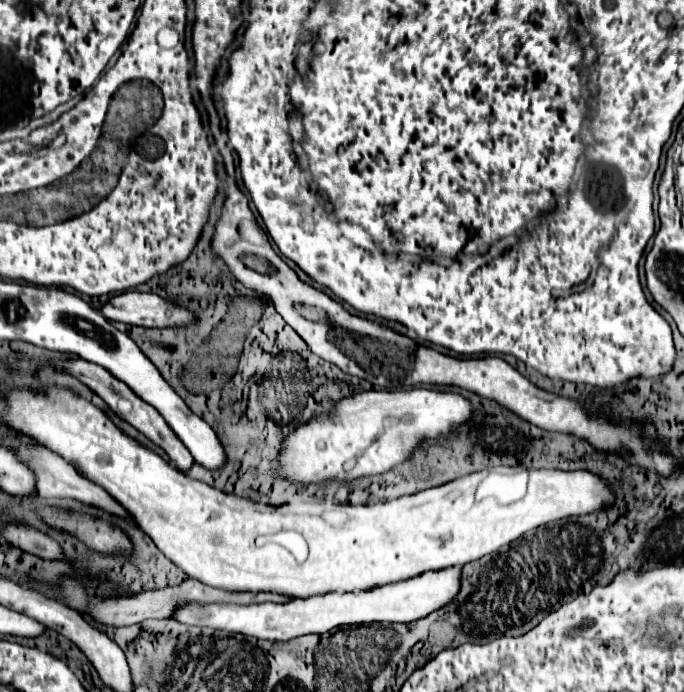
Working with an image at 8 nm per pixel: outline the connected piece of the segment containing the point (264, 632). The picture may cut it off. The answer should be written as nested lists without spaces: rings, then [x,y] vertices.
[[[460,566],[456,568],[444,568],[440,572],[424,572],[420,576],[414,576],[410,580],[402,580],[400,584],[386,584],[376,586],[366,592],[358,594],[340,594],[330,592],[322,596],[310,596],[310,598],[294,598],[286,604],[196,604],[186,602],[180,604],[172,618],[182,624],[192,626],[208,626],[212,630],[224,630],[224,632],[238,632],[246,636],[256,636],[260,640],[276,640],[276,642],[288,642],[292,638],[304,636],[304,634],[324,634],[338,626],[358,626],[358,624],[372,624],[372,622],[414,622],[420,620],[440,608],[444,604],[450,604],[454,596],[460,592]]]

